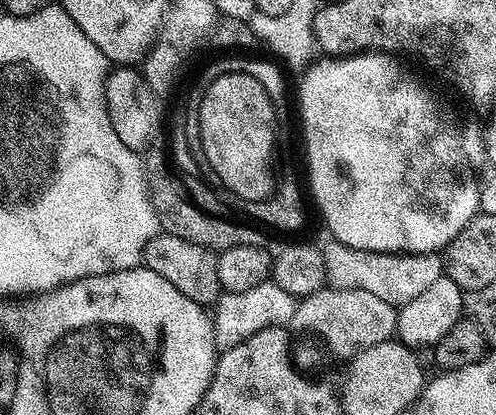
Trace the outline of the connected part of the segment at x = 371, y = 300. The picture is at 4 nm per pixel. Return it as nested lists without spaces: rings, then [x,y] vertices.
[[[327,285],[298,299],[298,308],[296,313],[292,313],[289,326],[295,332],[311,331],[311,336],[317,337],[327,348],[330,346],[336,354],[353,357],[364,353],[364,349],[372,349],[372,345],[380,345],[385,339],[394,339],[398,329],[398,313],[395,304],[380,301],[376,293]]]

